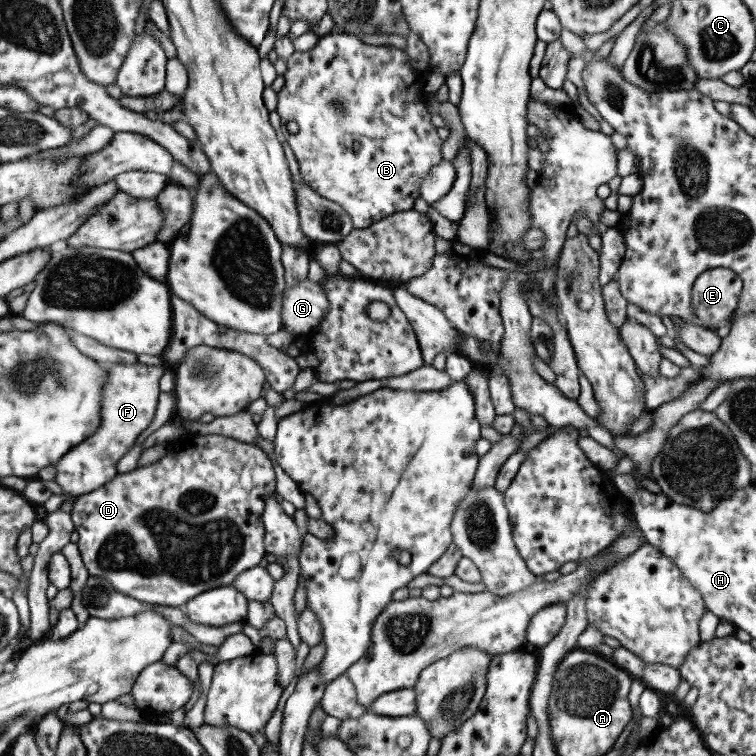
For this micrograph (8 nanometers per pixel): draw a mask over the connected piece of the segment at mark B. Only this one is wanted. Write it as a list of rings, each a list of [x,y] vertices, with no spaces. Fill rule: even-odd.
[[[329,32],[319,37],[317,44],[313,48],[305,52],[294,50],[285,62],[286,70],[283,73],[283,88],[276,93],[275,110],[280,119],[281,136],[285,138],[287,146],[289,146],[295,157],[302,181],[307,183],[313,191],[317,191],[319,195],[343,207],[343,210],[346,210],[345,213],[351,219],[353,229],[366,229],[370,224],[390,214],[413,208],[413,202],[419,196],[419,183],[421,183],[425,174],[429,172],[429,169],[437,165],[441,160],[440,148],[442,140],[437,137],[436,128],[430,122],[428,96],[422,91],[425,77],[420,74],[420,71],[410,65],[406,51],[407,48],[395,48],[392,45],[374,46],[365,44],[359,40],[359,37],[347,33]],[[289,122],[297,124],[297,132],[291,133],[287,131],[285,126]]]

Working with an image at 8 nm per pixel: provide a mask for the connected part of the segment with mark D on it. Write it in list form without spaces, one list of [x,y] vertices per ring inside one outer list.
[[[185,432],[185,434],[171,440],[165,454],[153,464],[135,467],[126,473],[117,473],[109,482],[94,491],[76,497],[69,515],[73,528],[78,534],[77,550],[88,576],[103,578],[107,580],[115,593],[148,603],[151,606],[176,607],[185,604],[204,591],[215,589],[217,586],[231,585],[237,574],[257,566],[263,556],[268,556],[264,551],[264,528],[261,522],[261,513],[263,513],[265,497],[274,490],[275,472],[273,472],[273,466],[259,447],[223,435],[195,435]]]

